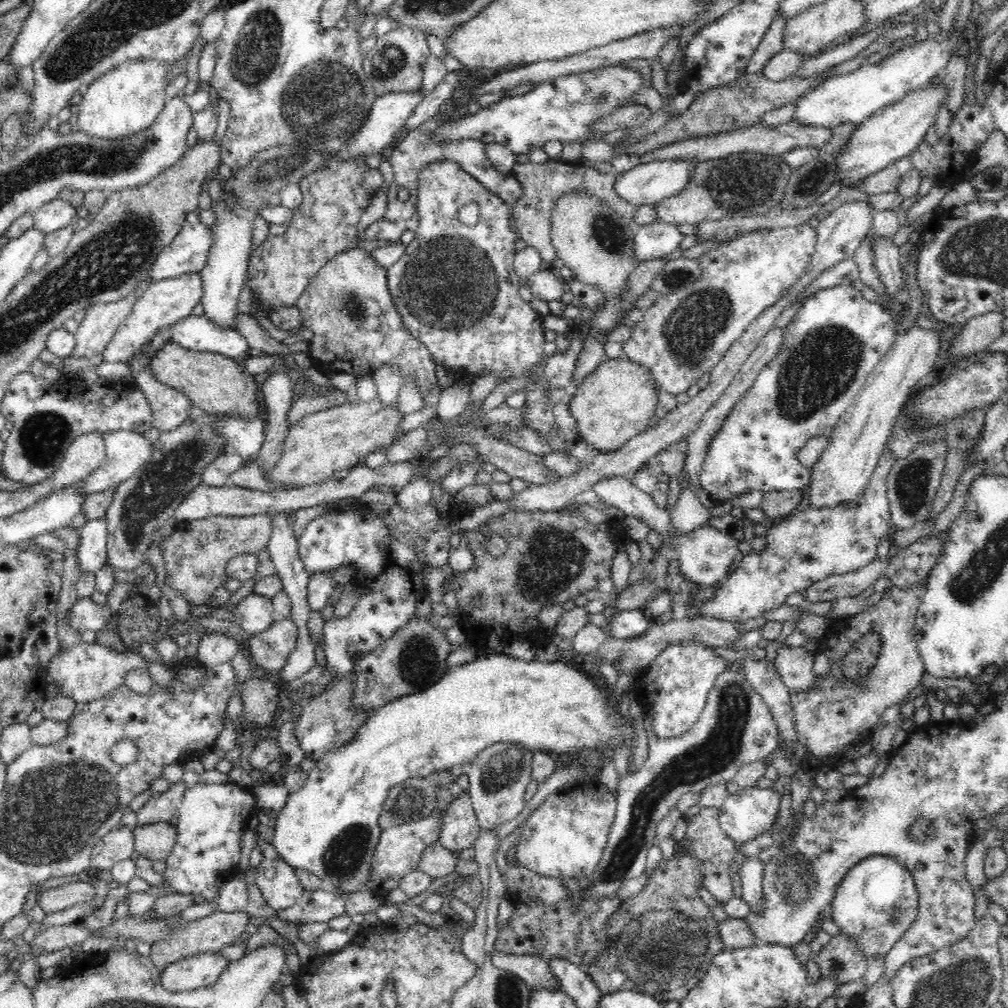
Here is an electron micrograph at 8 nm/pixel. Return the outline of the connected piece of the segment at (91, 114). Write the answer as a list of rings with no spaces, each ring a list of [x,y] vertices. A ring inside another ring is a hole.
[[[128,60],[126,64],[120,64],[105,72],[83,89],[83,97],[79,104],[78,124],[79,130],[100,139],[114,140],[120,137],[133,135],[148,128],[164,108],[166,88],[170,84],[168,72],[173,64],[166,64],[160,60]]]

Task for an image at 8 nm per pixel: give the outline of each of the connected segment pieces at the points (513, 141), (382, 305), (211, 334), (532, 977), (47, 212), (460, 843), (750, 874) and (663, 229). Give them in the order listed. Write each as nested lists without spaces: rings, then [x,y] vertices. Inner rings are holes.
[[[614,65],[600,67],[588,72],[579,72],[559,76],[558,78],[538,83],[533,90],[525,92],[523,95],[505,97],[499,101],[484,107],[475,115],[468,115],[463,119],[456,118],[455,122],[450,124],[442,124],[436,132],[436,139],[444,143],[446,141],[457,141],[460,139],[476,139],[485,142],[487,145],[502,144],[510,149],[514,154],[530,154],[538,148],[543,148],[548,142],[560,141],[562,146],[568,142],[576,142],[580,140],[581,144],[586,144],[588,140],[593,138],[592,130],[594,130],[594,122],[598,122],[600,118],[612,114],[614,110],[622,108],[624,102],[636,103],[636,92],[644,86],[642,83],[644,77],[638,71],[634,71],[632,67],[624,65]]]
[[[361,246],[345,252],[340,252],[332,258],[315,276],[312,278],[306,291],[300,296],[296,306],[300,310],[302,326],[314,333],[314,337],[309,340],[309,354],[313,365],[322,372],[327,372],[329,376],[346,372],[360,378],[374,379],[374,372],[382,366],[397,366],[403,382],[408,378],[413,378],[418,385],[418,393],[422,399],[430,390],[436,388],[437,364],[432,360],[429,350],[410,335],[408,329],[404,329],[404,322],[392,301],[390,289],[388,289],[388,273],[384,267],[380,267],[372,254]]]
[[[188,316],[167,330],[166,340],[188,350],[222,354],[239,361],[250,354],[246,338],[236,328],[222,329],[206,316]]]
[[[495,948],[491,961],[496,968],[512,972],[531,988],[560,990],[558,977],[551,971],[547,959],[540,956],[510,954]]]
[[[58,197],[43,204],[35,212],[34,227],[47,235],[60,228],[71,226],[75,218],[77,218],[76,207]]]
[[[464,791],[444,814],[439,843],[448,850],[460,852],[472,848],[480,832],[480,825],[469,792]]]
[[[758,857],[741,859],[742,892],[751,912],[762,912],[763,873],[765,865]]]
[[[654,221],[636,228],[634,250],[639,262],[648,262],[672,254],[684,235],[676,225]]]

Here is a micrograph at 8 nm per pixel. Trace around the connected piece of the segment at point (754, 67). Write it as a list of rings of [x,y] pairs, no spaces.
[[[776,18],[764,33],[756,52],[752,56],[746,74],[760,74],[768,62],[774,58],[778,52],[783,50],[783,32],[786,26],[786,18]]]

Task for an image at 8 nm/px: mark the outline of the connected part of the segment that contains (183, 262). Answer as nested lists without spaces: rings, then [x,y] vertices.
[[[191,212],[175,239],[156,257],[149,278],[137,291],[151,283],[178,278],[190,272],[201,272],[208,263],[212,248],[212,229],[206,227],[199,215]]]

